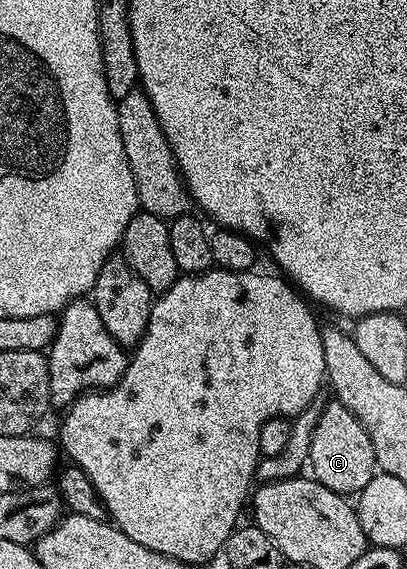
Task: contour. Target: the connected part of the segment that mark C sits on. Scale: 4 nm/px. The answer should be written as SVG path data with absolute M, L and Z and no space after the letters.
M330 399L323 407L323 415L319 415L319 423L315 423L307 469L316 484L322 485L328 492L342 495L360 493L378 472L371 435L367 435L363 423L359 423L359 419L355 419L355 415L351 415L351 411L347 411L339 400Z

